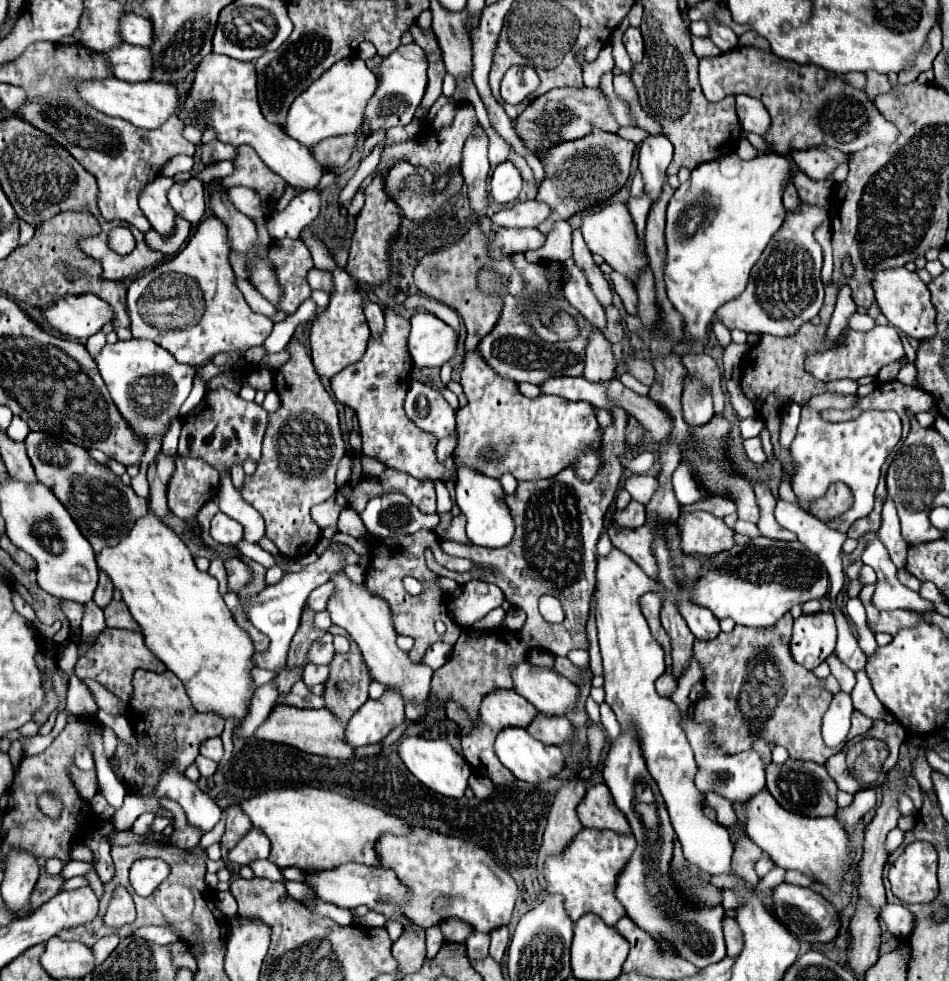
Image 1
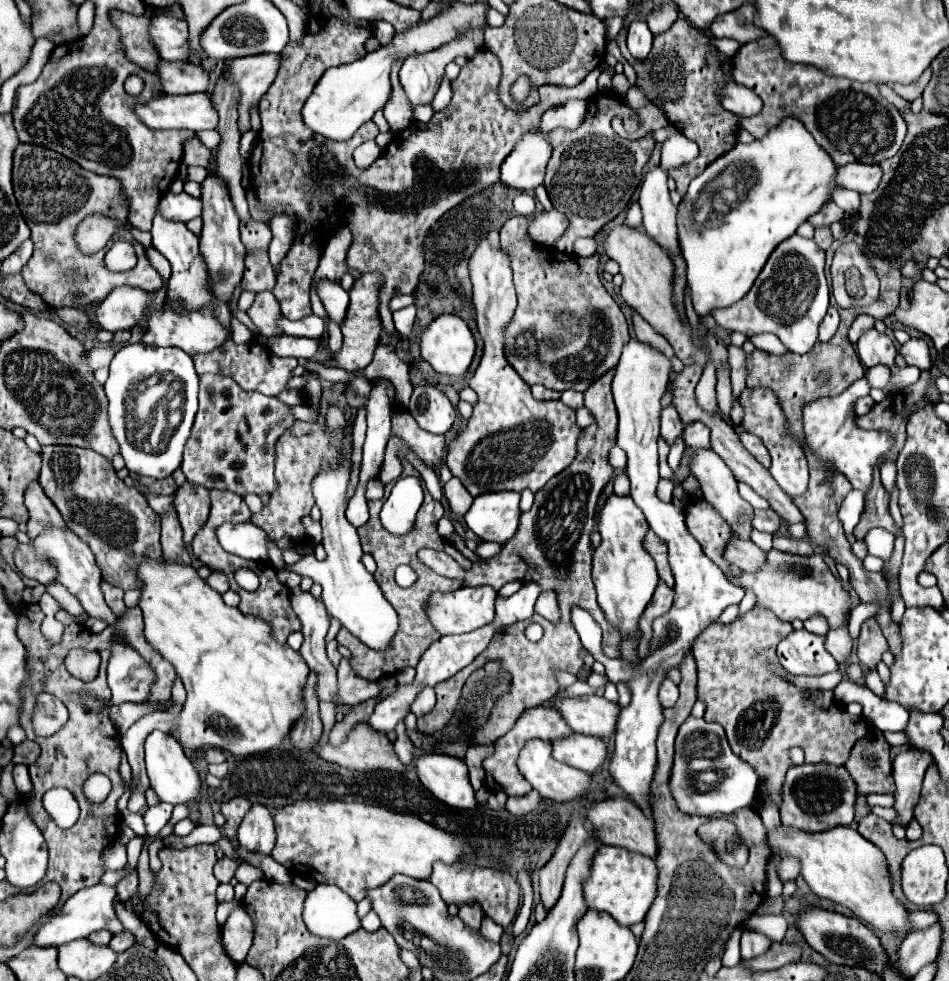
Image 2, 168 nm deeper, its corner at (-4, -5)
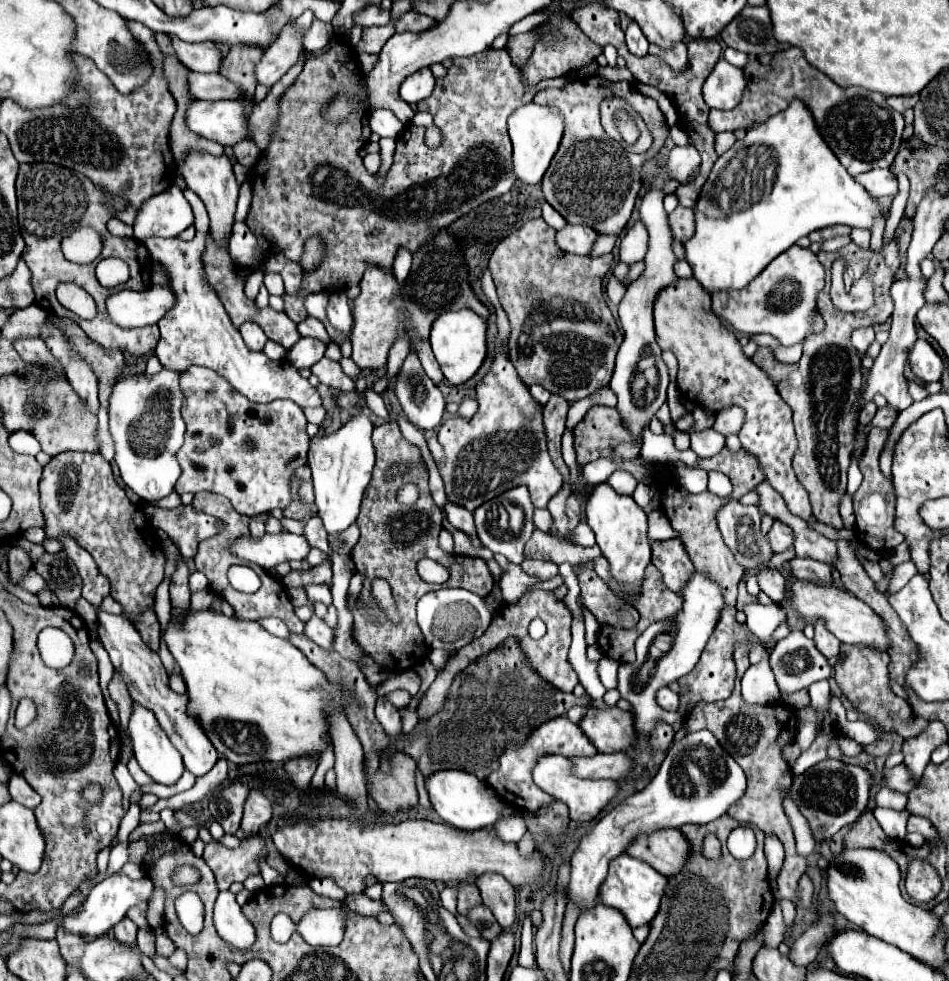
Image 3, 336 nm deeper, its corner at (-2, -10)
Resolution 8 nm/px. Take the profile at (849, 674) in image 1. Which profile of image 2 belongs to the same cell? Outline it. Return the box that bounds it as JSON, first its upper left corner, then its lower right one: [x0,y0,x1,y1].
[826,628,852,668]

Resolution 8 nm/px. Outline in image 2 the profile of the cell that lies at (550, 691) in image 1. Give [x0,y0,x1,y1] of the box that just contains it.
[556,696,620,738]

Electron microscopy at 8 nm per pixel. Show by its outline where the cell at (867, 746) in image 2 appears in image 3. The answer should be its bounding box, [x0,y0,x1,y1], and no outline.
[884,765,914,793]

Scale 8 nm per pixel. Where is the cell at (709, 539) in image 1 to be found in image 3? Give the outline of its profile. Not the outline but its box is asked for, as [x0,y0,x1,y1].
[756,567,786,603]

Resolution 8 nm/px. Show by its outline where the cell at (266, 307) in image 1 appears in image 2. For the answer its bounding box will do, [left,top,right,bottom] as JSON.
[280,314,326,338]

